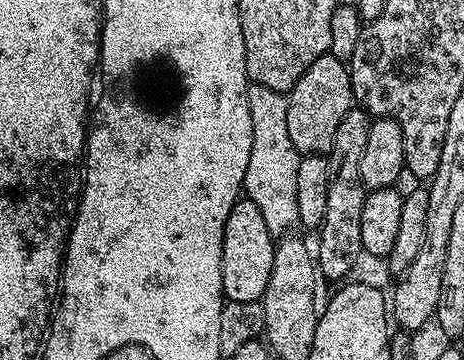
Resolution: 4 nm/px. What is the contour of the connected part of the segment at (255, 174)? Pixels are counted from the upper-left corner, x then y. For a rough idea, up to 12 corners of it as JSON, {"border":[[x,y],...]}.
{"border":[[247,90],[253,150],[242,191],[282,238],[299,224],[287,96]]}

